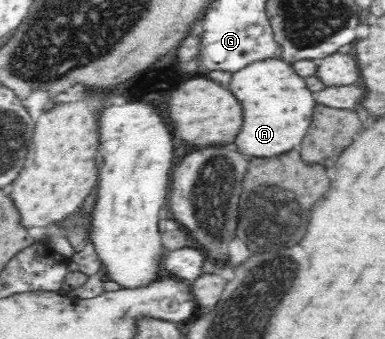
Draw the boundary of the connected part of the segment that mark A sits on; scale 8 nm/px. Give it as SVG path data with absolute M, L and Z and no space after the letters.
M281 56L268 57L249 62L231 76L228 87L244 108L244 124L235 138L238 148L252 157L278 155L298 148L311 123L316 99L295 67Z

